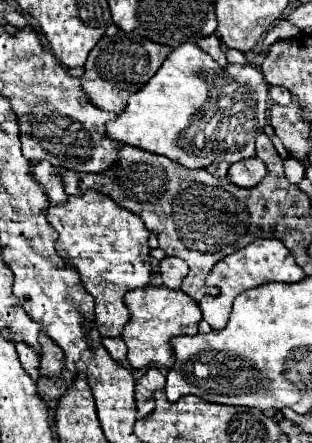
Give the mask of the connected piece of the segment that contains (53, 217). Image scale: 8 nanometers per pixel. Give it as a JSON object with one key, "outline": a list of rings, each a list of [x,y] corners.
{"outline":[[[88,191],[80,197],[70,197],[66,203],[50,205],[50,225],[58,231],[56,251],[66,265],[76,267],[84,289],[96,301],[96,327],[104,337],[118,337],[130,319],[124,307],[124,293],[136,287],[146,287],[150,281],[150,231],[140,217],[118,207],[108,195]]]}

